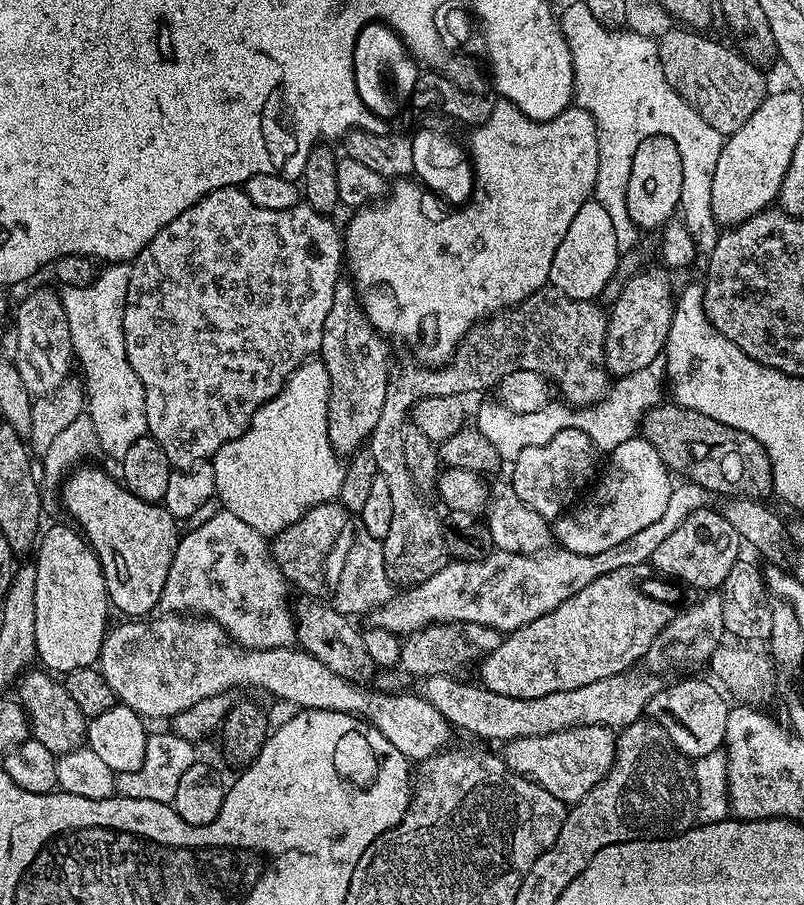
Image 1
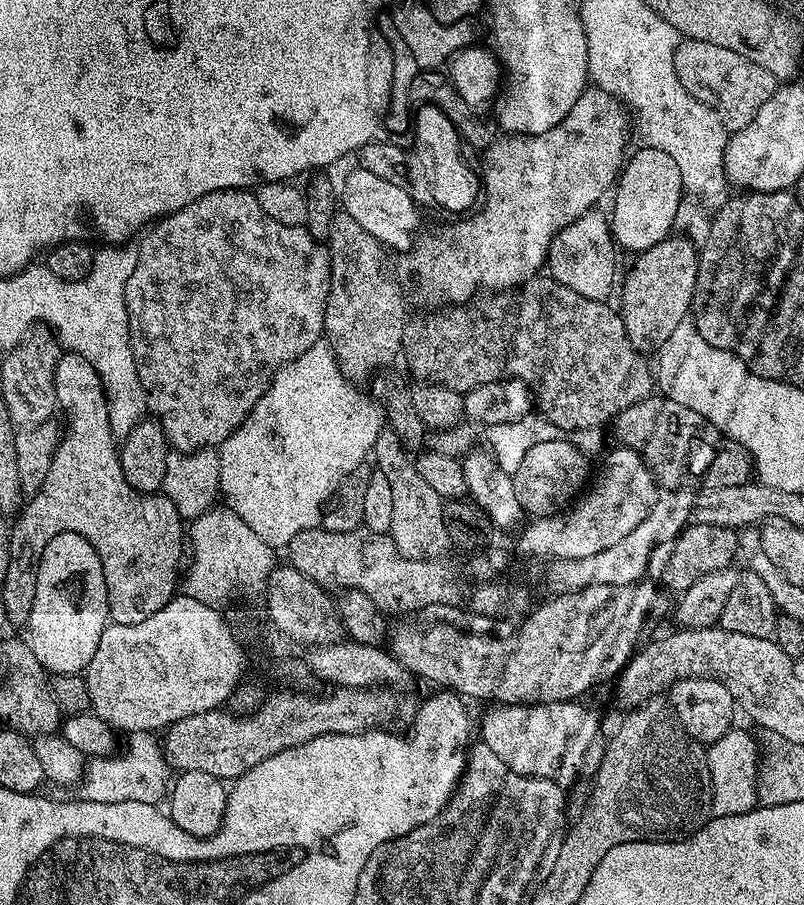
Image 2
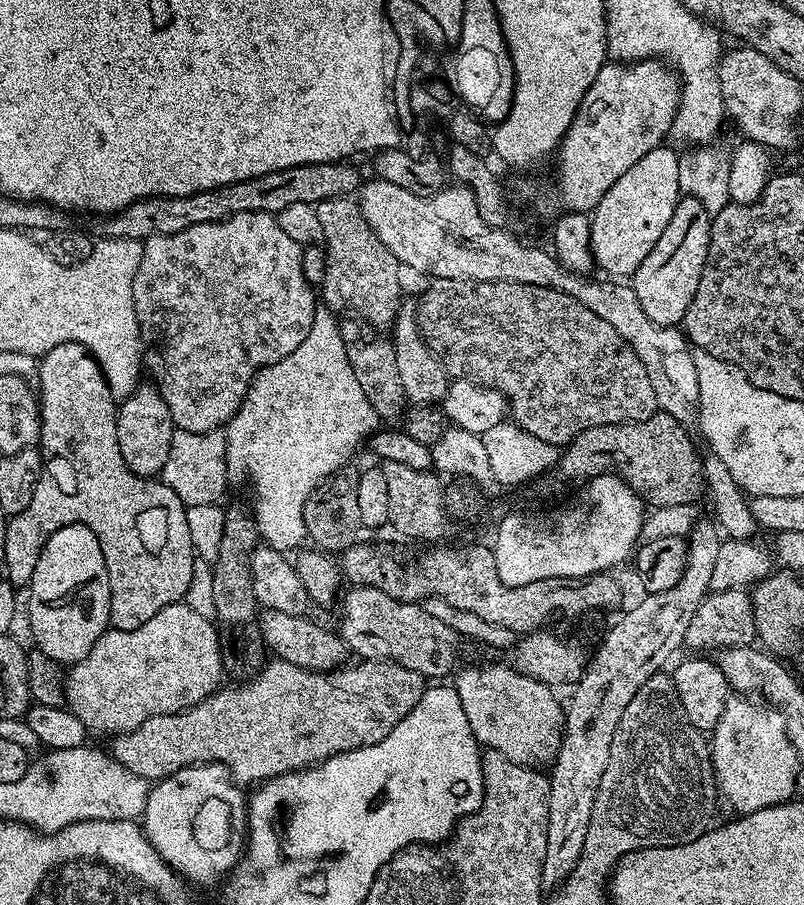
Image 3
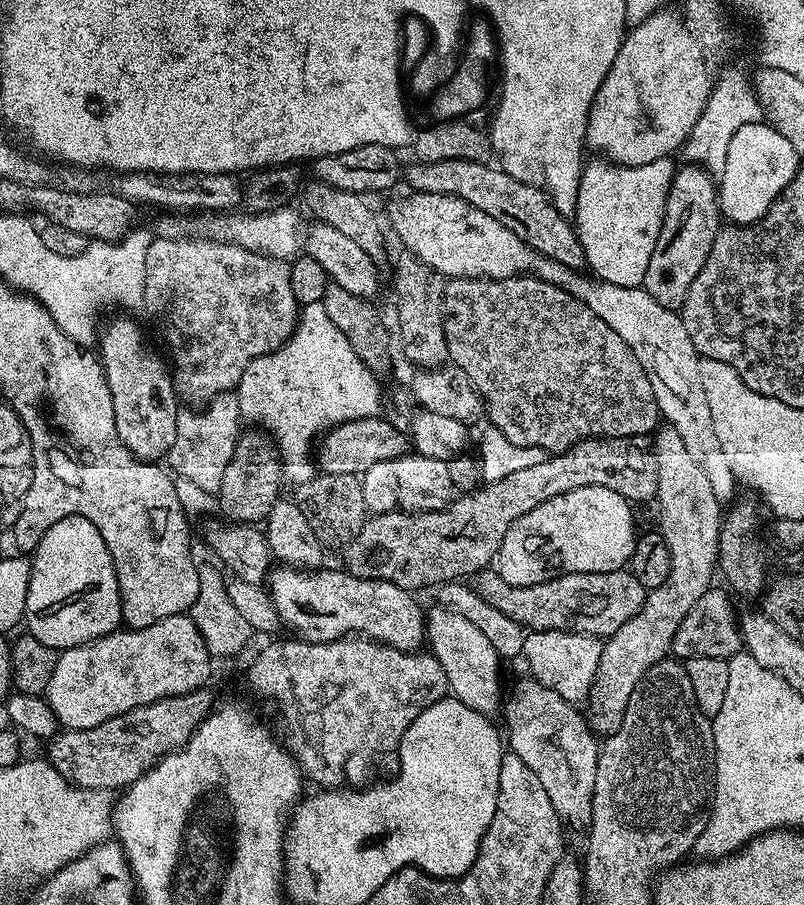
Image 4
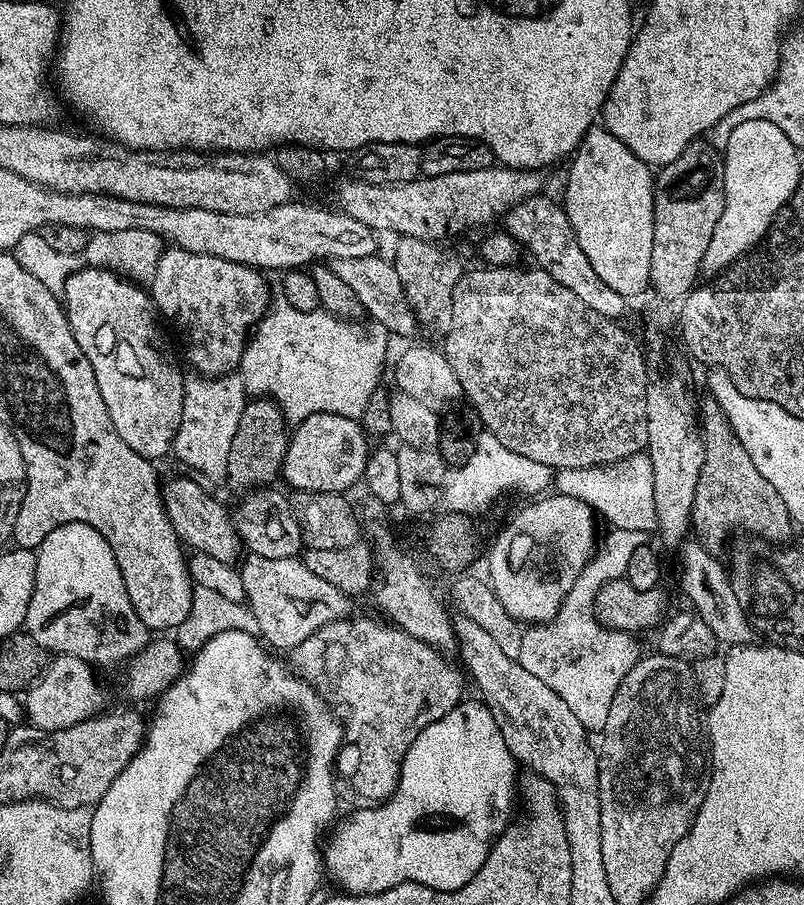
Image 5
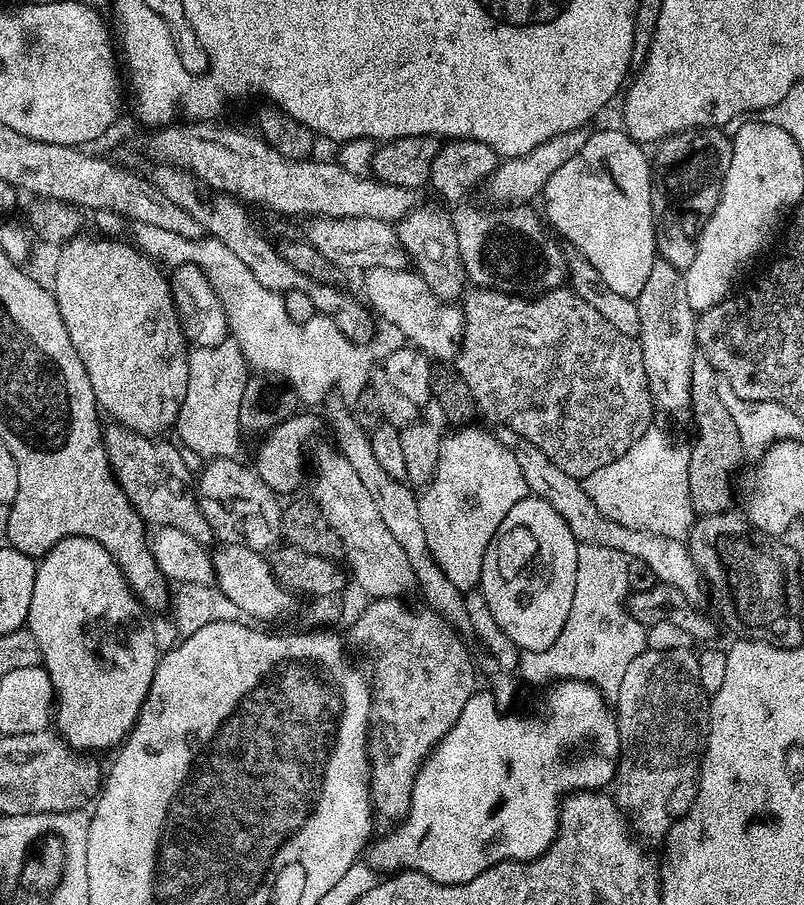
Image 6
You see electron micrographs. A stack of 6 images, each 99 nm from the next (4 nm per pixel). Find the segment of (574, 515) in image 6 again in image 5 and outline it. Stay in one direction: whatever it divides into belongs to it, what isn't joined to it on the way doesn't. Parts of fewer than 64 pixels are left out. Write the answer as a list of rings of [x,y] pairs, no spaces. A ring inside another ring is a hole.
[[[688,542],[679,549],[680,564],[684,573],[680,576],[680,584],[688,595],[691,611],[700,616],[710,630],[714,630],[717,641],[721,645],[750,644],[754,640],[754,629],[744,612],[742,602],[738,602],[738,594],[734,594],[732,579],[728,576],[727,567],[716,561],[717,557],[705,550],[703,543]]]

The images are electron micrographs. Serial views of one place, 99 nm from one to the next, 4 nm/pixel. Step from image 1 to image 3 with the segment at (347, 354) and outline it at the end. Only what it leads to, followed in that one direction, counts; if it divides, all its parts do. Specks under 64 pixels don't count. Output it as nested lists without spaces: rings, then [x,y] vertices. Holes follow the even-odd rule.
[[[342,196],[330,198],[329,200],[323,200],[321,204],[315,205],[315,210],[318,214],[318,222],[322,222],[322,234],[324,235],[322,244],[327,253],[325,278],[322,283],[322,289],[324,289],[324,296],[322,292],[323,303],[331,308],[333,312],[337,314],[351,314],[353,317],[363,320],[365,324],[371,326],[373,329],[391,329],[392,325],[396,322],[396,315],[402,303],[402,297],[400,297],[400,272],[402,273],[402,266],[398,262],[398,258],[394,258],[394,254],[390,254],[390,250],[386,250],[386,246],[382,246],[382,238],[378,238],[378,234],[374,234],[374,230],[370,230],[370,222],[366,222],[366,218],[362,214],[359,203],[357,203],[355,199]]]

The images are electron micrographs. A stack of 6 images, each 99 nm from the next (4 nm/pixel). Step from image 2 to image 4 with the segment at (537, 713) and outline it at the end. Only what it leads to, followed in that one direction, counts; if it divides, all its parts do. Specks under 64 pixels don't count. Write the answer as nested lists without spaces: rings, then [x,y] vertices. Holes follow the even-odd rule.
[[[432,606],[426,612],[426,644],[430,649],[430,655],[435,658],[446,670],[446,682],[448,691],[455,699],[461,700],[470,710],[478,710],[486,717],[491,717],[492,712],[499,713],[502,708],[502,688],[500,692],[500,664],[502,657],[496,652],[489,639],[482,634],[478,627],[469,622],[462,613],[452,608]]]

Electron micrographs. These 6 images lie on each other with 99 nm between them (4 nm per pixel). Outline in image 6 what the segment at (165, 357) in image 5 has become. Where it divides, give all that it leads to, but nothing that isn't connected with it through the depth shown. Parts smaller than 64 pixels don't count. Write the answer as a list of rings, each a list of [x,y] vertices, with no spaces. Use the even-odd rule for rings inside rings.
[[[87,234],[74,237],[59,249],[56,277],[51,287],[62,322],[66,322],[66,334],[70,334],[78,358],[82,358],[82,366],[86,366],[90,386],[94,386],[97,405],[107,415],[109,412],[115,423],[156,438],[175,425],[182,409],[190,344],[180,325],[169,277],[165,273],[163,276],[161,265],[145,256],[140,248],[128,244],[120,240],[95,240]]]

